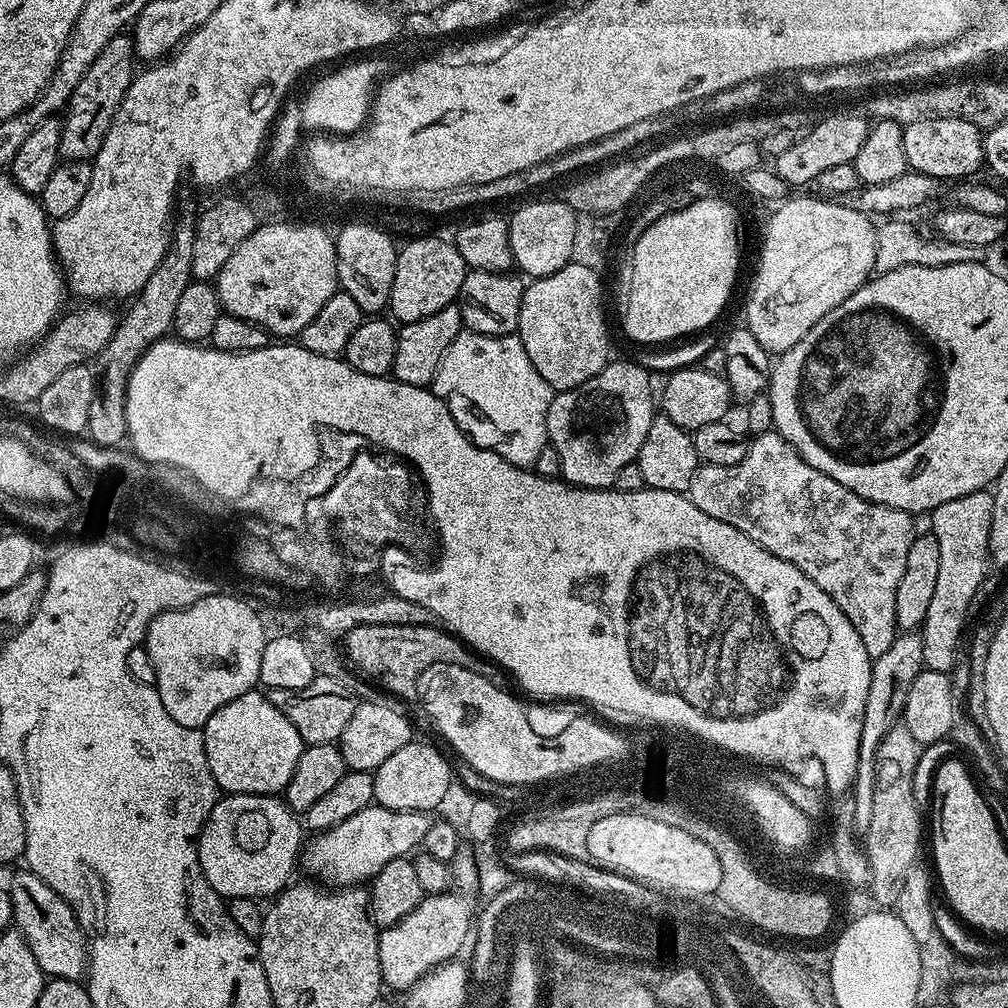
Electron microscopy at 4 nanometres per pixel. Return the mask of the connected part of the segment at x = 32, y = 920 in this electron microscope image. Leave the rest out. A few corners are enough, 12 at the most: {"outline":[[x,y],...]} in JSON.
{"outline":[[38,874],[7,881],[14,926],[45,977],[80,980],[88,941]]}

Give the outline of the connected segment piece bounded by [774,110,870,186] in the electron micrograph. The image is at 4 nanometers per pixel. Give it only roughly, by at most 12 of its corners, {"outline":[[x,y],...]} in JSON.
{"outline":[[859,111],[817,119],[774,157],[789,186],[852,164],[870,120]]}

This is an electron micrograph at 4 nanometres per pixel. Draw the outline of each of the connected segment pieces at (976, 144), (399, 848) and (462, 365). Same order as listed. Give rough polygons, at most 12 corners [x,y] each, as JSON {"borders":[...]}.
{"borders":[[[954,116],[904,125],[909,169],[960,182],[985,167],[984,132]],[[379,806],[315,833],[302,868],[363,885],[423,845],[433,817]],[[461,330],[430,387],[461,396],[531,469],[554,389],[519,335]]]}

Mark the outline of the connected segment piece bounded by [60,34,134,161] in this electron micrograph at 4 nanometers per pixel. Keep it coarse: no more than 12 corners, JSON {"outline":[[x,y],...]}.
{"outline":[[132,36],[110,38],[62,113],[60,155],[91,161],[132,85]]}

